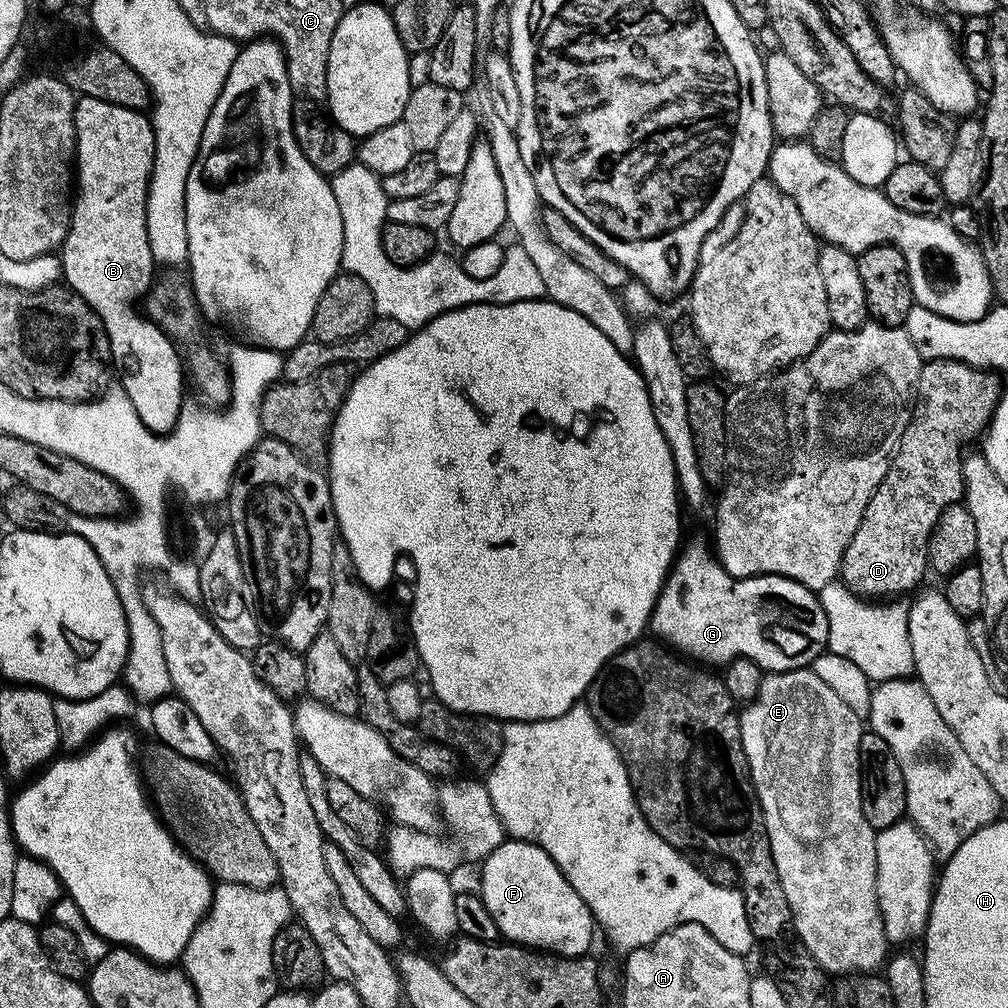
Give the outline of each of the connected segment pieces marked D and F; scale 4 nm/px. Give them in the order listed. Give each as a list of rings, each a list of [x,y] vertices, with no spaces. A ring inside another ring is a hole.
[[[929,360],[921,363],[910,422],[902,434],[899,446],[896,447],[896,454],[892,457],[892,465],[886,470],[886,474],[878,486],[878,490],[874,490],[874,494],[870,498],[870,502],[862,514],[862,522],[858,526],[858,530],[854,530],[854,538],[850,538],[850,546],[846,546],[846,554],[840,563],[840,570],[838,573],[839,579],[851,592],[856,593],[857,596],[861,598],[899,597],[896,596],[899,592],[910,591],[911,588],[923,578],[924,571],[926,573],[929,571],[928,544],[932,541],[932,531],[934,530],[934,526],[938,522],[938,518],[942,518],[942,514],[951,506],[951,504],[961,503],[964,498],[964,479],[962,478],[962,470],[960,469],[960,462],[962,459],[962,451],[960,452],[960,447],[962,447],[967,440],[974,439],[976,435],[977,439],[977,437],[987,429],[988,423],[992,421],[992,415],[998,406],[1000,393],[1002,391],[1002,385],[1000,385],[996,380],[999,380],[997,373],[983,368],[973,368],[971,364],[964,364],[960,360]]]
[[[508,838],[479,868],[478,895],[505,941],[561,957],[579,957],[589,951],[594,929],[592,912],[578,898],[578,890],[566,882],[562,870],[558,870],[546,850],[525,840]]]

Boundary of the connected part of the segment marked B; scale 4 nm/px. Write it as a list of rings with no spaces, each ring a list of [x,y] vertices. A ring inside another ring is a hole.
[[[80,96],[76,101],[76,162],[74,165],[74,199],[72,202],[72,221],[70,222],[70,230],[64,239],[64,247],[59,249],[60,270],[62,280],[67,287],[81,296],[82,299],[98,314],[102,322],[106,334],[108,335],[108,355],[110,357],[111,367],[114,372],[120,375],[118,380],[119,387],[123,388],[125,394],[128,395],[128,406],[134,410],[134,414],[138,414],[141,428],[146,429],[148,433],[167,434],[172,431],[175,423],[178,422],[179,414],[186,403],[184,397],[184,384],[186,388],[186,364],[180,361],[181,349],[177,347],[171,336],[165,334],[160,329],[159,324],[145,315],[143,311],[136,309],[136,303],[141,303],[142,298],[147,297],[150,289],[153,287],[152,271],[158,264],[157,257],[152,255],[152,247],[150,246],[150,238],[146,230],[146,206],[148,205],[148,183],[152,177],[152,167],[154,166],[154,150],[156,149],[155,139],[148,140],[128,140],[128,136],[123,132],[123,128],[127,126],[130,112],[118,105],[112,105],[108,101],[102,101],[98,98],[90,96]]]

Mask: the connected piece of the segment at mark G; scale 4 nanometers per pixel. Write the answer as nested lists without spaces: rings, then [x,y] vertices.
[[[696,540],[679,551],[669,574],[660,588],[652,608],[649,629],[666,638],[682,651],[702,660],[701,663],[722,666],[738,657],[750,658],[765,673],[789,672],[811,667],[813,661],[827,651],[829,623],[819,595],[801,583],[782,575],[734,577],[720,565],[711,549]]]

